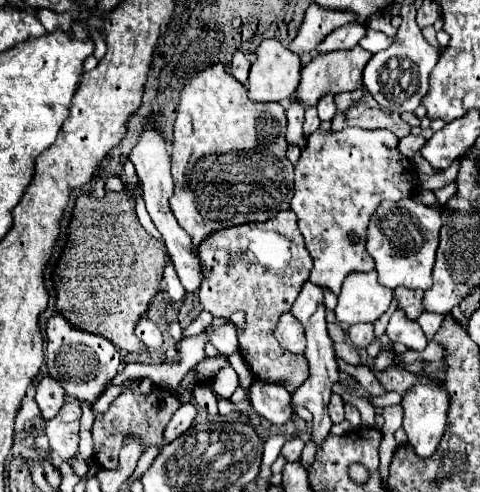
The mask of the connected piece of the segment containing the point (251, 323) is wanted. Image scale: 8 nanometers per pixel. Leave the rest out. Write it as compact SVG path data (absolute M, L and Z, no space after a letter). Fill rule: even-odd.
M292 210L280 212L268 222L242 224L210 234L198 248L204 280L198 298L204 310L230 324L234 312L246 314L244 328L238 328L240 354L256 378L284 380L288 392L294 392L310 376L310 366L300 354L286 352L274 338L280 316L290 310L302 284L310 278L312 256L306 252Z

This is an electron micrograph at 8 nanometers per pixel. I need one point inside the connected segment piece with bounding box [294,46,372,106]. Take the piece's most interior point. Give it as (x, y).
(335, 72)

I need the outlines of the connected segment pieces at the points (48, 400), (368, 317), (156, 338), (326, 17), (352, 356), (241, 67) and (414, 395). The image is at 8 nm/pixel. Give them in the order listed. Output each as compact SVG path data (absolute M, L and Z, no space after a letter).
M46 376L40 384L38 384L38 392L36 392L36 404L42 410L42 418L50 420L54 414L60 412L62 404L66 402L66 392L64 388L50 376Z
M376 270L350 272L338 294L336 320L352 326L358 322L374 322L392 302L392 290L378 282Z
M140 318L140 322L136 324L136 336L138 336L146 346L150 346L150 348L154 348L154 350L162 348L162 344L164 344L162 332L160 332L158 326L156 326L152 320L148 320L148 318Z
M310 4L298 36L288 48L296 54L312 54L316 46L324 40L324 36L348 22L354 22L354 16L350 16L350 12L330 12L328 8L318 8L318 4Z
M336 342L334 344L334 352L336 352L336 356L340 358L340 360L344 360L344 362L348 362L348 364L362 364L362 360L360 360L360 354L356 352L356 348L350 344L350 342Z
M238 50L232 58L232 64L230 64L230 74L240 82L240 84L248 84L248 70L250 70L250 62L246 60L246 56Z
M432 380L428 384L416 384L402 396L402 408L404 408L404 424L402 428L408 434L408 442L414 446L416 454L422 458L428 458L434 454L434 450L440 444L440 438L446 430L446 418L450 408L450 398L444 390L444 384L440 380Z

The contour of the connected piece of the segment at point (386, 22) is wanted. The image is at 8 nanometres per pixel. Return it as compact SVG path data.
M377 13L369 18L367 27L376 31L381 31L388 36L395 36L397 29L391 24L391 16L388 14Z

